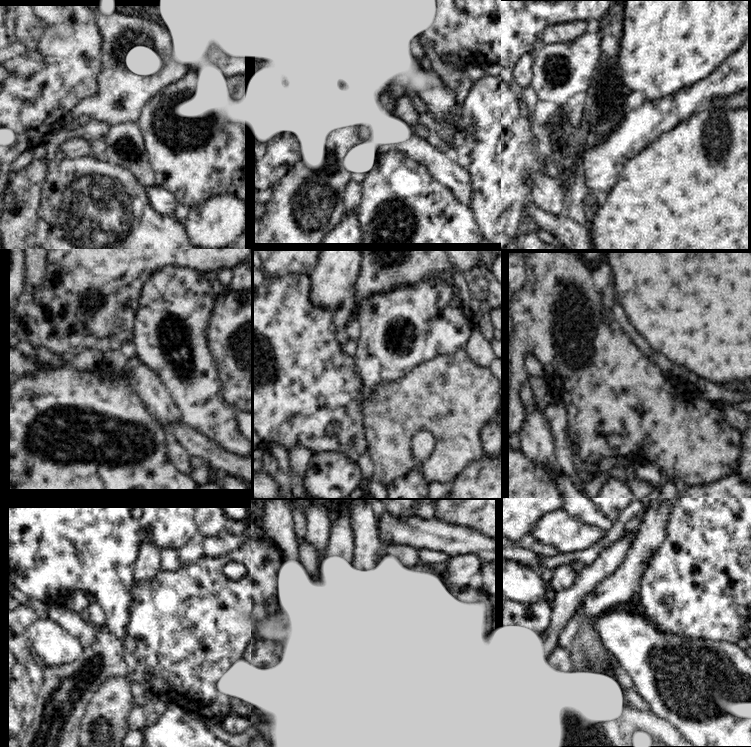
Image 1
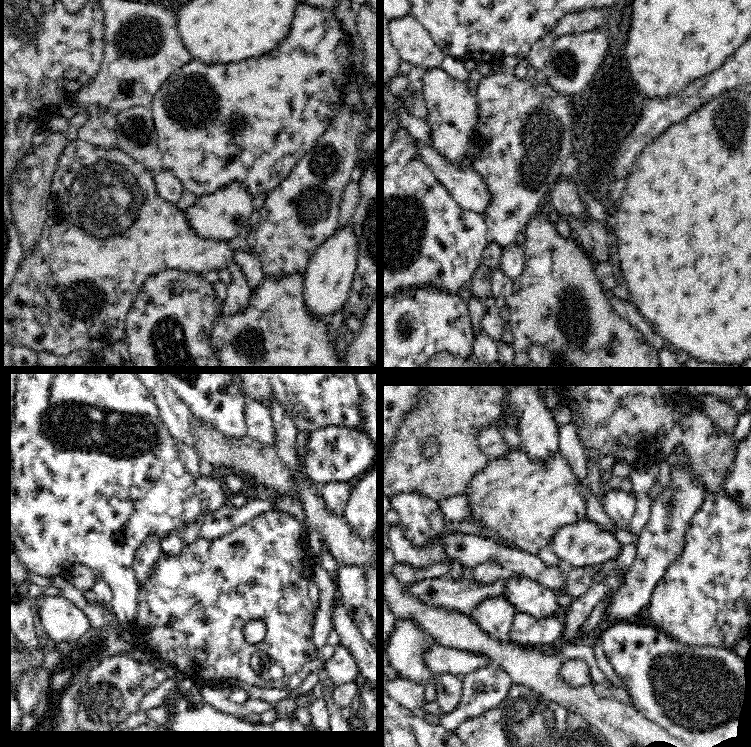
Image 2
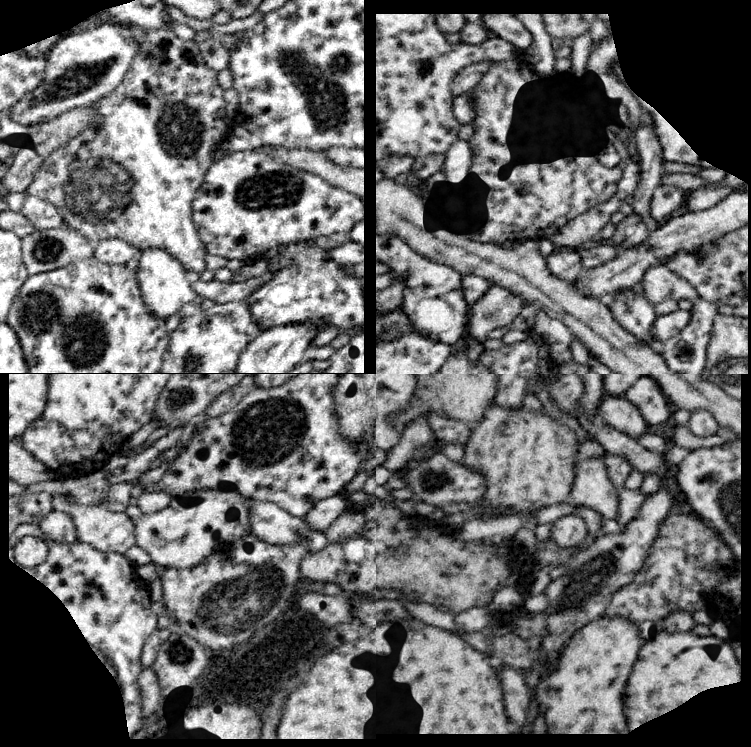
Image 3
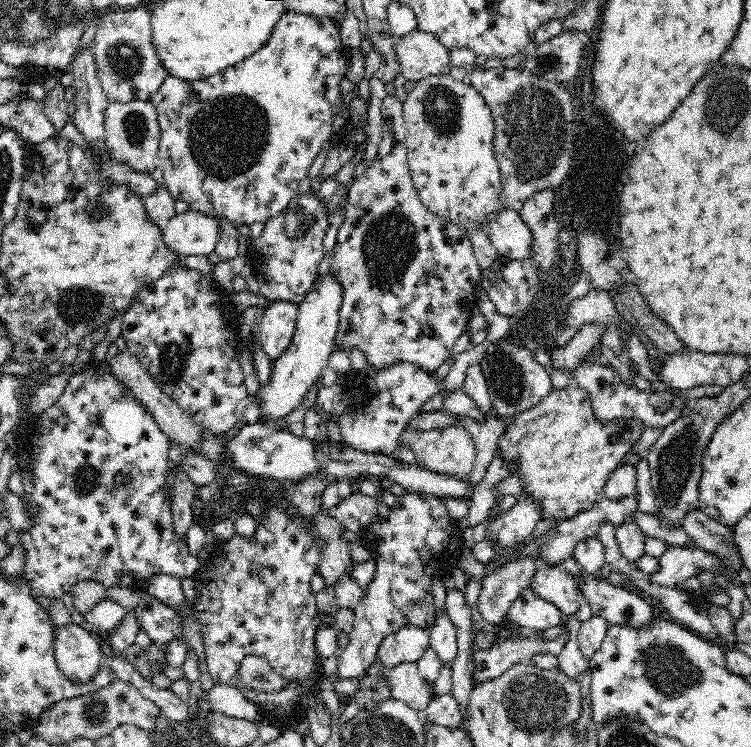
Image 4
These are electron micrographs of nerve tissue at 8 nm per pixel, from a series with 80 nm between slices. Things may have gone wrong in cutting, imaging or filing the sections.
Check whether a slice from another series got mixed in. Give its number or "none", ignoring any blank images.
none

